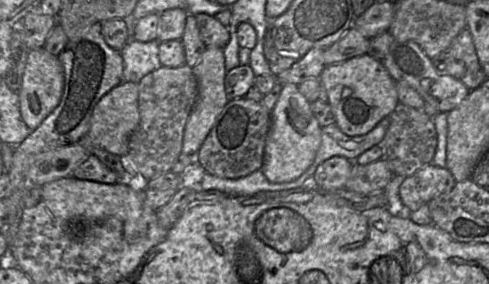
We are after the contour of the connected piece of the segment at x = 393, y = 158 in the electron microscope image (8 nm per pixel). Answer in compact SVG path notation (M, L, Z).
M400 102L388 117L390 124L379 145L383 149L382 159L385 160L393 174L408 177L432 163L437 147L434 117L427 115L423 109L416 109Z

